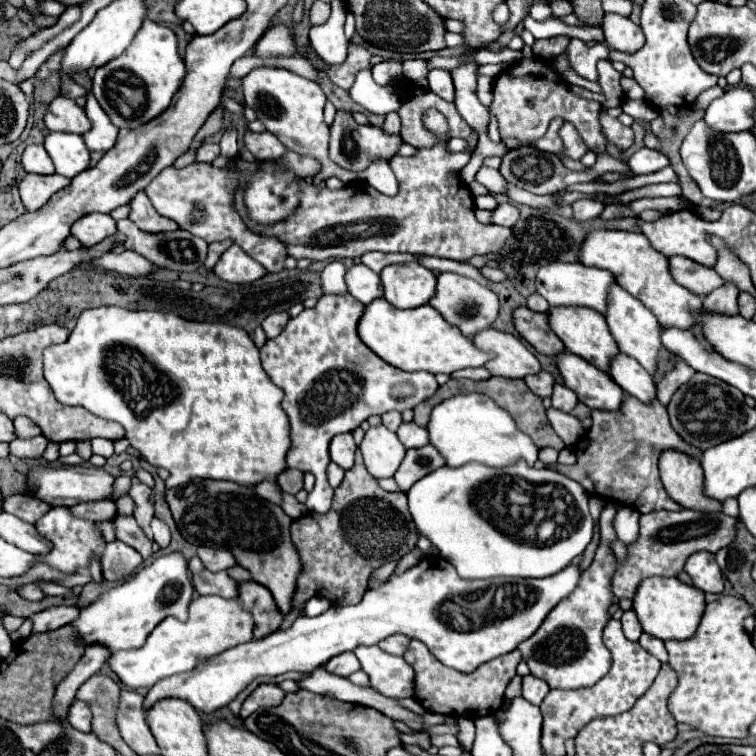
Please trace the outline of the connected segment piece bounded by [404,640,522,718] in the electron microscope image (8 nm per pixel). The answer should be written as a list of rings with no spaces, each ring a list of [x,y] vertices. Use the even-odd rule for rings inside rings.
[[[410,640],[404,660],[414,668],[416,672],[416,700],[430,712],[442,712],[446,716],[458,716],[464,718],[478,718],[478,712],[486,712],[486,716],[500,710],[504,702],[504,690],[511,679],[516,675],[517,665],[522,660],[520,650],[516,649],[508,654],[498,656],[498,660],[490,660],[482,664],[472,674],[462,674],[454,668],[444,666],[442,662],[434,660],[434,656],[426,650],[426,646],[418,640]]]

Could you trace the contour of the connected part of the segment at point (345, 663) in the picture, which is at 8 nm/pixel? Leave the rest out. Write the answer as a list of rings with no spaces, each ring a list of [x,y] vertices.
[[[344,652],[344,654],[338,654],[332,660],[328,660],[324,668],[328,672],[334,672],[336,676],[344,676],[346,678],[352,672],[360,670],[360,664],[358,664],[358,658],[354,656],[354,652]]]

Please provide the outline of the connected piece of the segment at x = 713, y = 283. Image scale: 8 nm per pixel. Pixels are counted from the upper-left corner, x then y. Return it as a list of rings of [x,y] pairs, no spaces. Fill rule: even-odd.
[[[672,256],[672,258],[668,258],[668,264],[670,264],[670,274],[672,274],[674,282],[684,286],[686,290],[690,290],[692,294],[696,294],[700,298],[704,298],[706,294],[710,294],[712,290],[716,290],[724,284],[724,280],[716,274],[716,270],[694,264],[692,260],[688,260],[684,256]]]

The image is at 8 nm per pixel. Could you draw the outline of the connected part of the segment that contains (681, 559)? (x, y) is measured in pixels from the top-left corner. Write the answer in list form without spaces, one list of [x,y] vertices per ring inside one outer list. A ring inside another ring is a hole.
[[[678,510],[678,512],[650,512],[640,516],[638,540],[626,546],[626,558],[616,560],[616,572],[612,576],[612,592],[618,598],[632,598],[638,584],[650,576],[678,576],[690,554],[700,550],[714,550],[714,554],[736,538],[736,518],[722,512],[698,512],[698,510]]]

